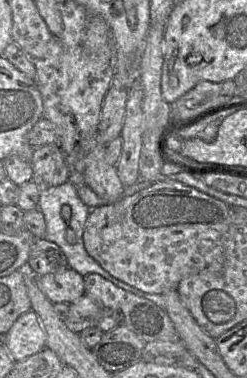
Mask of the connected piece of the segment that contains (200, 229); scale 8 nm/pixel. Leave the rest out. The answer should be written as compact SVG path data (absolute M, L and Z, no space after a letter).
M176 180L157 181L113 204L92 208L84 227L87 253L113 277L143 292L164 294L177 290L185 277L203 270L221 272L225 264L230 206Z

